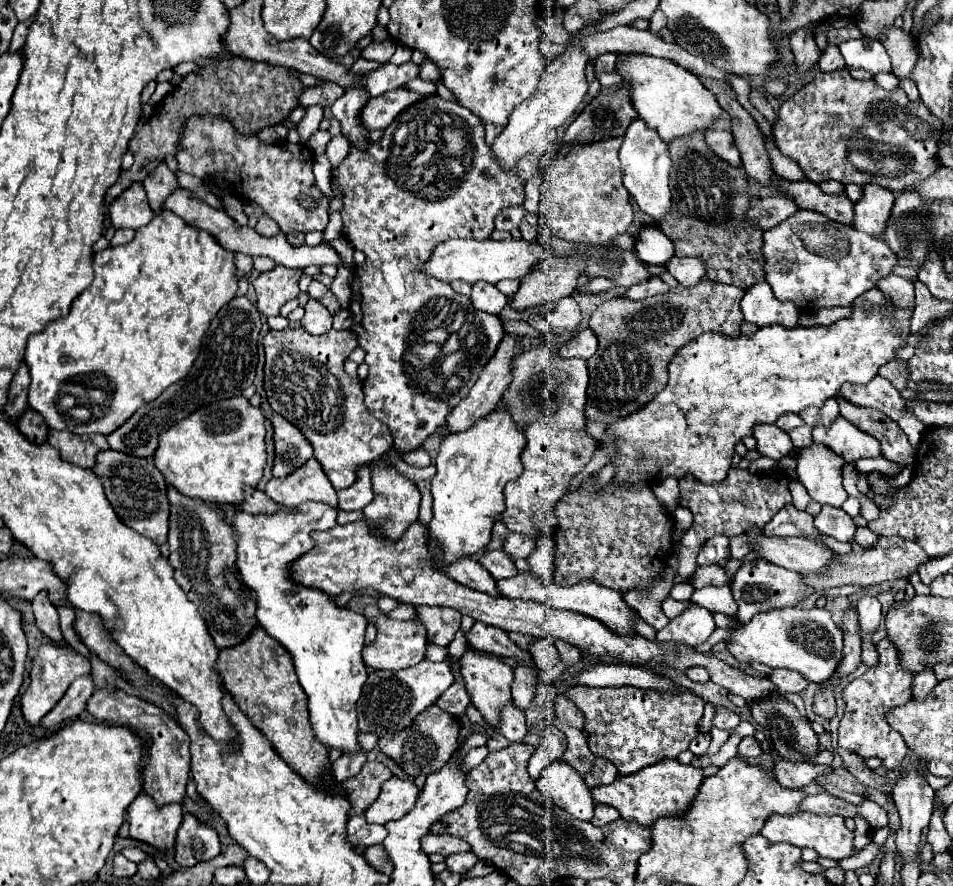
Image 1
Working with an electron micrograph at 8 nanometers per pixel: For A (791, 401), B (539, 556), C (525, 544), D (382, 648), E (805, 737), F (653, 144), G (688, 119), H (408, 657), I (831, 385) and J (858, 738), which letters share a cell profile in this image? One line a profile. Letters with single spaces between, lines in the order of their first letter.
A I
B
C
D H
E
F
G
J

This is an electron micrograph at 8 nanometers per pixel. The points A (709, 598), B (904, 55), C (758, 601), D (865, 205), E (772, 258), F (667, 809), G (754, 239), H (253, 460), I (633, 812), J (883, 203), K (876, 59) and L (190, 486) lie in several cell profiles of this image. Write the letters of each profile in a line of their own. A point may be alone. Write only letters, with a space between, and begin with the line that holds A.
A
B
C
D J
E
F I
G
H L
K

